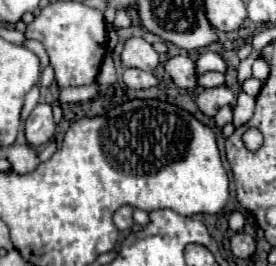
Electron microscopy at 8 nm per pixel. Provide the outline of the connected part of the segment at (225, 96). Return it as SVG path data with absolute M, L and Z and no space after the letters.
M218 86L218 88L212 88L212 90L202 90L196 98L196 104L198 104L198 110L206 116L214 116L222 106L230 106L236 102L236 96L234 92L228 88L228 86Z

